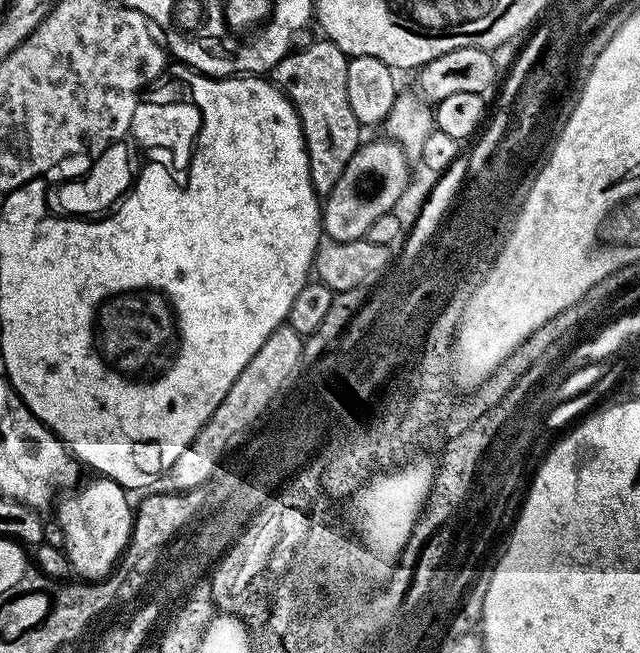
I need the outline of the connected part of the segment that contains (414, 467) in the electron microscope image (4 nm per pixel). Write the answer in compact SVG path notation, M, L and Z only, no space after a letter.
M416 460L402 468L398 467L385 471L385 476L373 475L356 489L350 500L353 510L356 511L356 528L360 531L365 546L376 558L399 557L403 553L408 540L417 531L418 521L433 495L437 474L437 465L433 461Z

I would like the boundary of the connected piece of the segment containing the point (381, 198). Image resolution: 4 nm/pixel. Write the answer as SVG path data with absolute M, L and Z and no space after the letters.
M379 138L361 143L356 149L354 158L342 170L338 186L322 204L322 232L328 240L354 242L367 237L370 226L382 214L393 211L396 203L404 196L408 188L408 164L410 157L400 146L387 138Z

